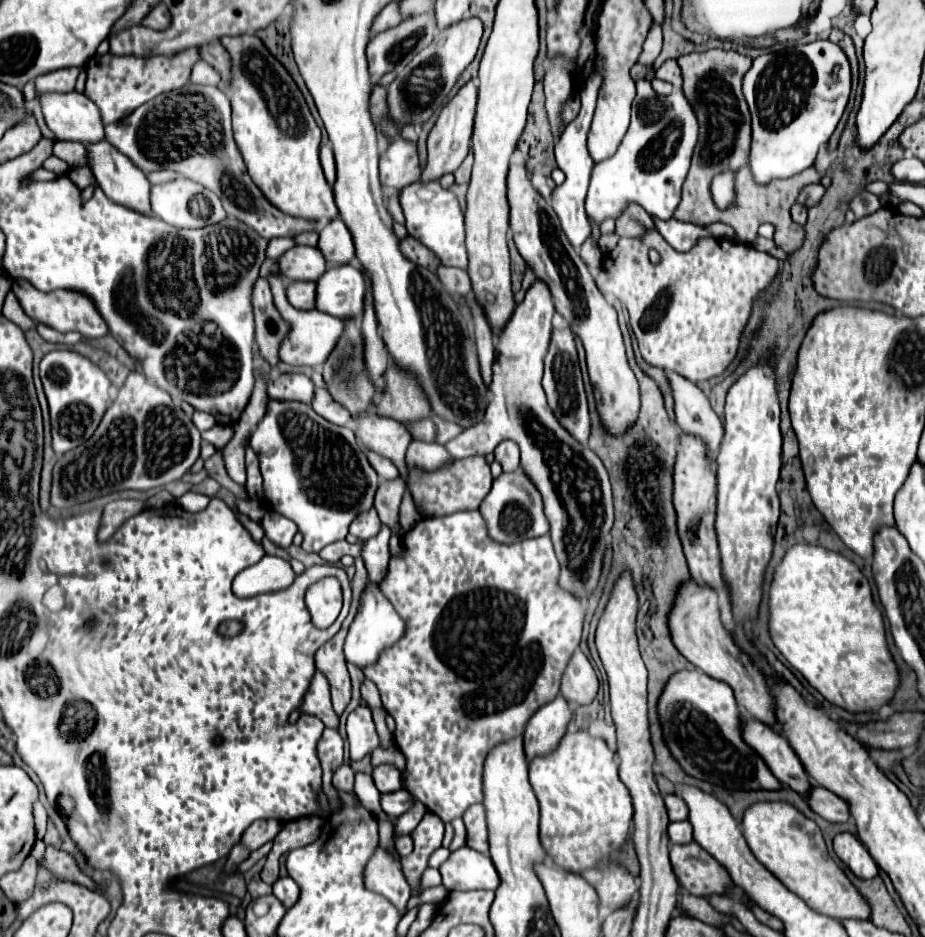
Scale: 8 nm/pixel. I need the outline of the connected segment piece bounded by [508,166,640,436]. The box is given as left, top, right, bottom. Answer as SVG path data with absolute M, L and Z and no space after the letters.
M510 166L508 202L510 202L510 228L514 232L518 252L522 254L526 264L534 268L536 278L548 284L556 312L570 322L572 332L582 340L586 348L586 362L590 382L594 386L594 400L596 410L600 414L600 422L604 430L610 432L612 436L624 436L638 420L640 392L638 392L638 380L626 360L616 310L604 300L586 264L566 240L560 228L560 220L552 210L552 206L534 190L526 166Z

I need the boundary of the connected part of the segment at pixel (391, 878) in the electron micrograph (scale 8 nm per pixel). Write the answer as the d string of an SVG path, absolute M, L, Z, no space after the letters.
M378 848L374 852L374 856L370 858L364 874L366 874L368 890L374 890L374 892L386 896L398 908L400 916L404 916L408 912L406 904L412 896L412 890L406 882L406 876L402 872L398 858L392 858L386 850Z

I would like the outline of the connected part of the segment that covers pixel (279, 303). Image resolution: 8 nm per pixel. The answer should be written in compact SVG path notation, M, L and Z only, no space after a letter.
M270 274L268 276L268 282L270 282L270 288L272 288L272 296L274 296L274 306L276 310L280 312L280 316L290 324L290 330L288 334L284 336L284 340L280 342L280 360L290 364L290 366L306 366L306 368L314 368L314 366L320 366L326 356L332 352L338 336L342 334L342 328L344 328L344 322L336 316L330 316L330 314L324 314L320 310L296 310L288 300L286 300L286 294L280 286L286 286L284 278L278 276L278 274Z

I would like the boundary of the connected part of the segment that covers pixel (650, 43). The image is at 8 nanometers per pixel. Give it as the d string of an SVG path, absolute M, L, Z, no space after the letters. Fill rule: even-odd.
M652 24L648 36L646 36L646 42L644 42L644 48L642 48L642 56L638 62L642 64L648 64L648 62L654 62L658 58L662 50L662 28L658 24ZM648 56L648 58L644 58Z

